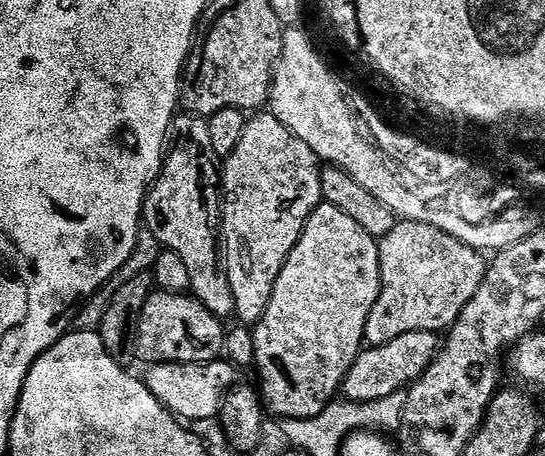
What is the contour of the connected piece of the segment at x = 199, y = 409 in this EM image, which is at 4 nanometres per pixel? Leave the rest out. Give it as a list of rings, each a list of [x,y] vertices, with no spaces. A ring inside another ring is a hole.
[[[221,358],[208,364],[148,364],[145,372],[142,372],[142,379],[150,394],[158,398],[160,405],[181,421],[215,421],[219,417],[220,407],[224,405],[225,398],[238,383],[235,366],[227,364],[226,360]]]

